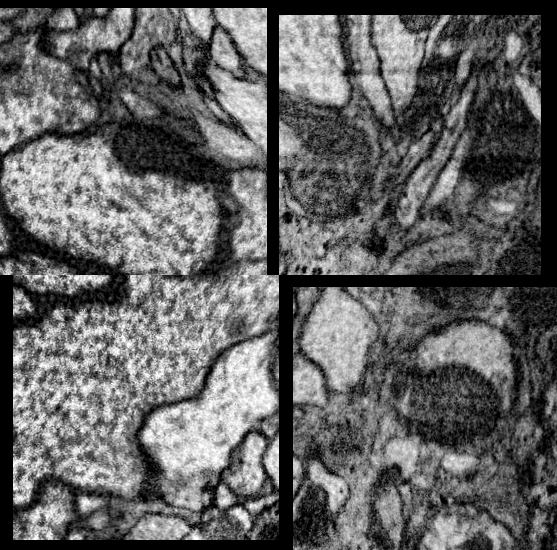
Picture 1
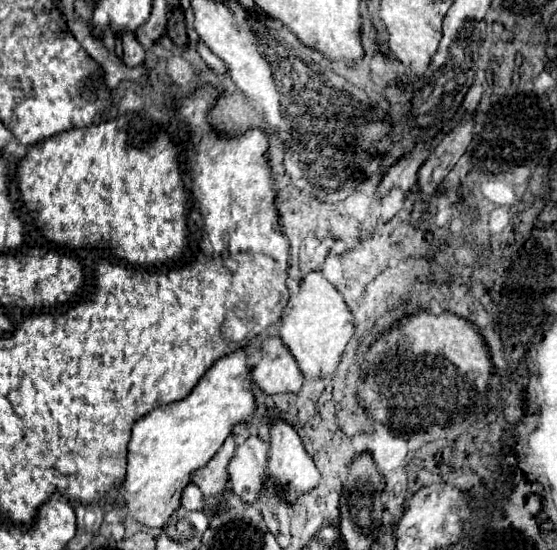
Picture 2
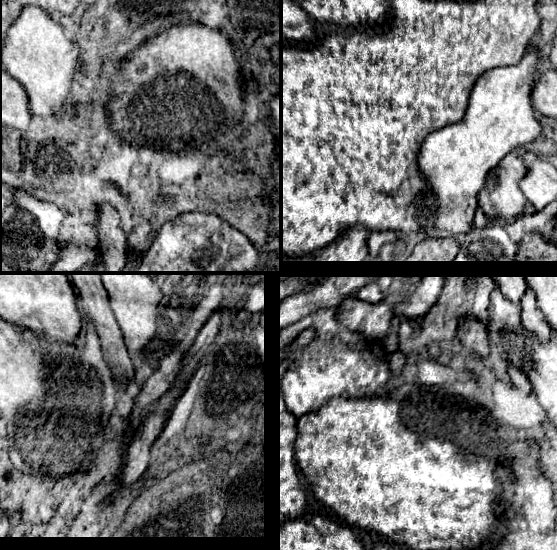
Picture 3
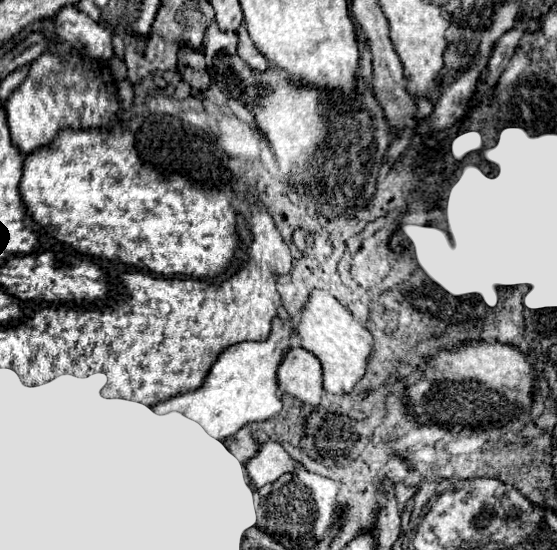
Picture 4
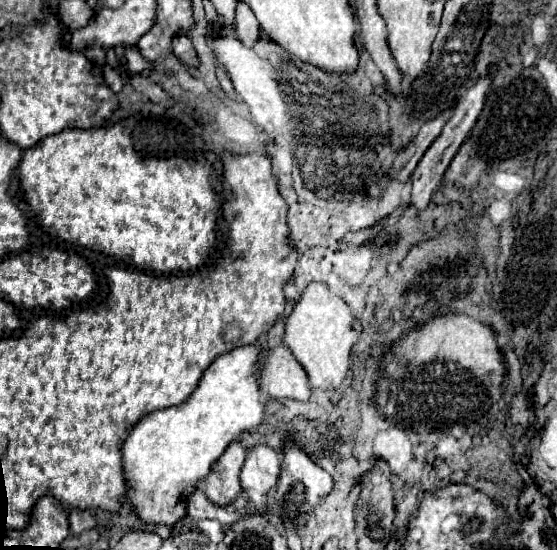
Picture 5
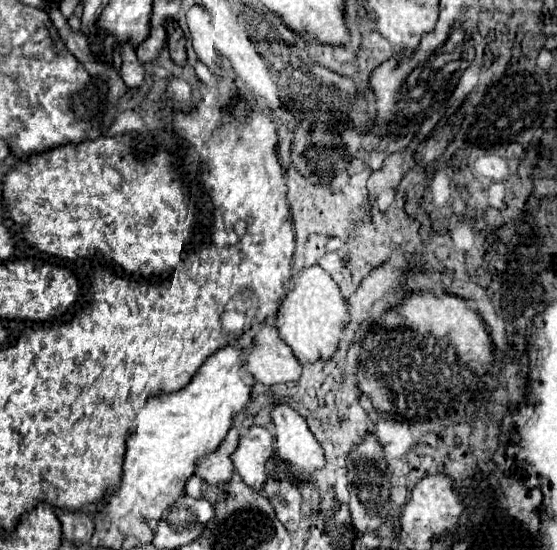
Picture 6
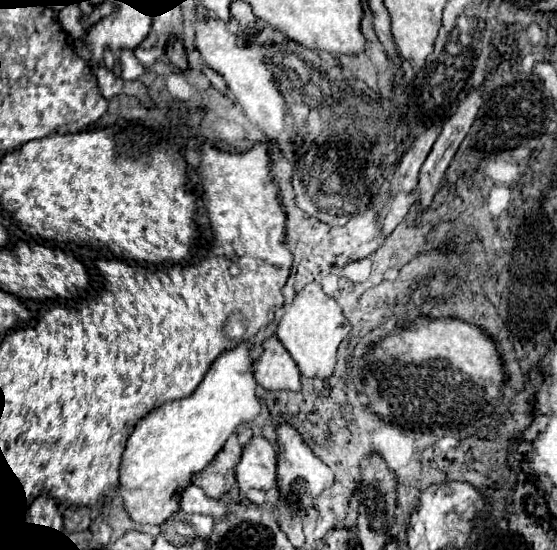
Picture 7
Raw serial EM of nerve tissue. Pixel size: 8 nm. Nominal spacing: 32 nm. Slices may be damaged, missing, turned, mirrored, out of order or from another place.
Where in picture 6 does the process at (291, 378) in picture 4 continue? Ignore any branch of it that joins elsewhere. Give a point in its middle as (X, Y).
(273, 362)

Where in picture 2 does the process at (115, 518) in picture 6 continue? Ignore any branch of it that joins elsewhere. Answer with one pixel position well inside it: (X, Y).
(167, 446)

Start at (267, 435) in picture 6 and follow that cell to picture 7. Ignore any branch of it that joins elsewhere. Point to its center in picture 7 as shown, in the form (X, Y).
(256, 472)

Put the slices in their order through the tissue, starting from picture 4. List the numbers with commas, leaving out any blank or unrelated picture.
4, 3, 1, 5, 7, 2, 6

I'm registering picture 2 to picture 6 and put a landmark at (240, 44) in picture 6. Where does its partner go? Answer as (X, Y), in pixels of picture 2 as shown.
(241, 49)

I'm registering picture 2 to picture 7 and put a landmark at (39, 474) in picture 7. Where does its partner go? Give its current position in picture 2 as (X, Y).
(51, 476)

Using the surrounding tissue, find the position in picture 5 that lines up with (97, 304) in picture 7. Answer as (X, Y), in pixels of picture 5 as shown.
(88, 312)

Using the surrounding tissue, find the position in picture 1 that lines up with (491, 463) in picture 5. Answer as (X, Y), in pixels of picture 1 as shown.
(494, 486)

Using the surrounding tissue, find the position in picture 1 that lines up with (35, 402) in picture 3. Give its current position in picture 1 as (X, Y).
(307, 159)

